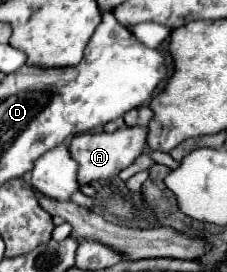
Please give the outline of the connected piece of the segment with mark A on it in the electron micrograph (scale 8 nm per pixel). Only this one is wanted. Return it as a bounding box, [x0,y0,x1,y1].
[70,126,148,184]

